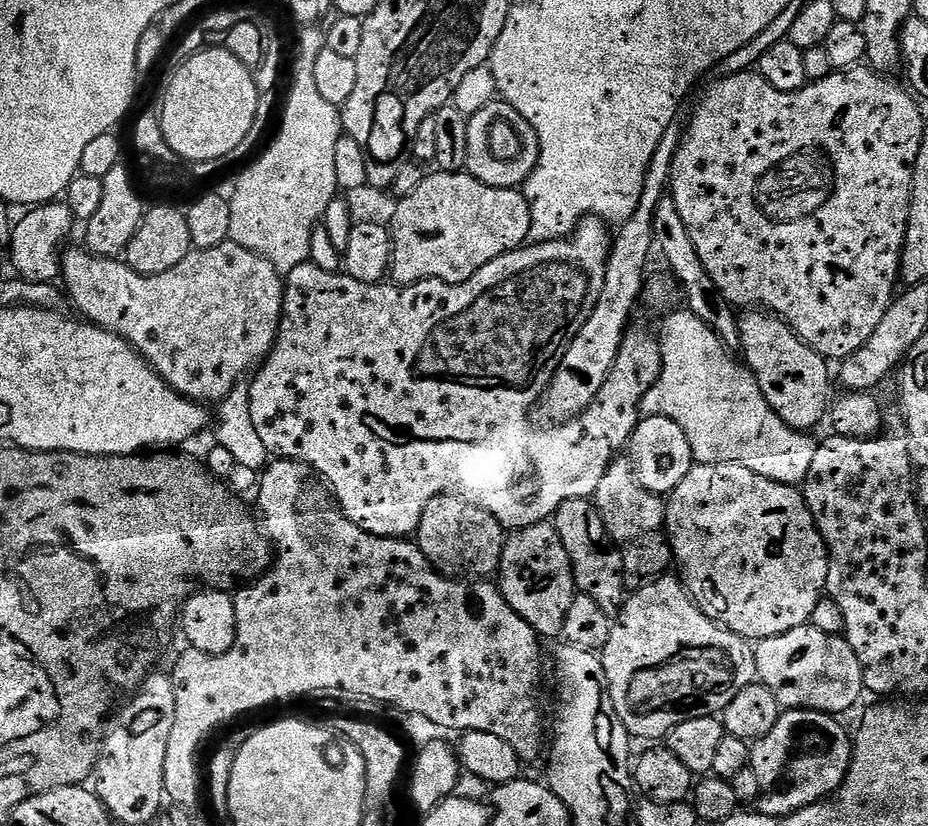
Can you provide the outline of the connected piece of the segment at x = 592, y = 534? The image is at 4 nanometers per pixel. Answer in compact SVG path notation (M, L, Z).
M591 499L562 502L554 517L554 527L562 538L562 546L566 546L577 589L583 595L594 598L602 610L609 614L619 613L626 599L622 554L610 538L595 503Z

